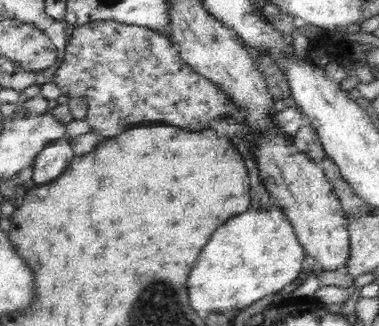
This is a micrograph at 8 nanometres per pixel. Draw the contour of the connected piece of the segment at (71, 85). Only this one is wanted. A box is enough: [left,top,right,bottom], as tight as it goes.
[52,21,239,140]

